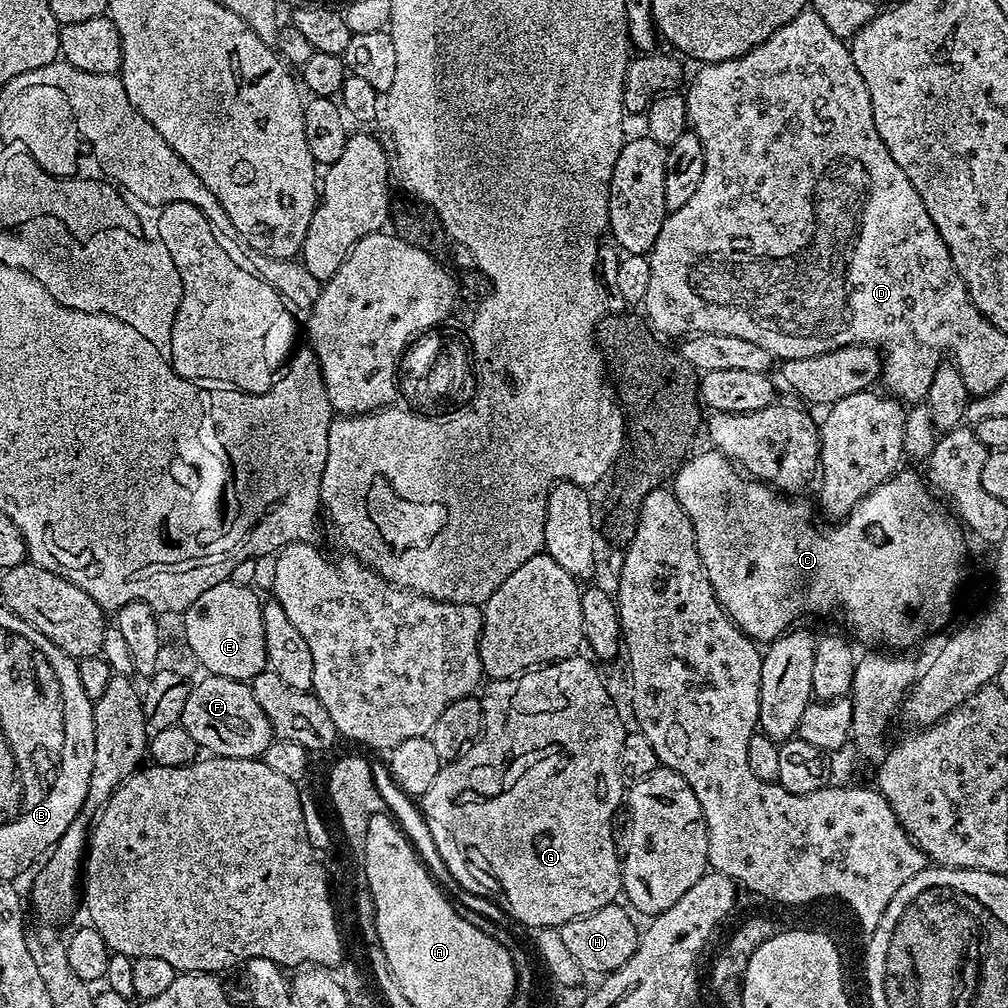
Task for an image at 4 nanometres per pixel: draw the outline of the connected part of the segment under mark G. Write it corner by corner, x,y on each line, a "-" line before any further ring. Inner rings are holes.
577,654
565,660
559,660
556,664
546,664
522,672
508,680
488,680
483,685
484,696
479,697
484,711
484,727
479,737
473,740
455,760
447,761
440,767
438,778
430,782
430,790
426,790
426,794
418,800
418,807
423,816
430,816
436,826
450,830
448,834
456,836
458,840
474,844
490,860
492,868
496,870
502,884
506,886
506,892
512,898
510,900
512,908
518,914
515,923
532,928
531,930
559,929
560,925
574,918
589,916
594,914
594,910
602,910
602,906
613,903
622,892
622,856
618,851
618,844
616,848
615,838
612,837
612,819
615,818
619,808
621,811
622,801
626,796
626,784
618,766
626,725
595,666
597,667
587,655

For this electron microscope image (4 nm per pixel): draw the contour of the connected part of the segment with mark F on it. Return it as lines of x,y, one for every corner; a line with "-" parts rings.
211,674
201,675
201,680
193,683
186,698
185,709
182,710
179,723
194,738
197,749
214,756
225,756
226,758
250,758
251,760
263,757
264,751
273,742
272,727
262,714
262,706
254,698
251,687
243,680
231,680

